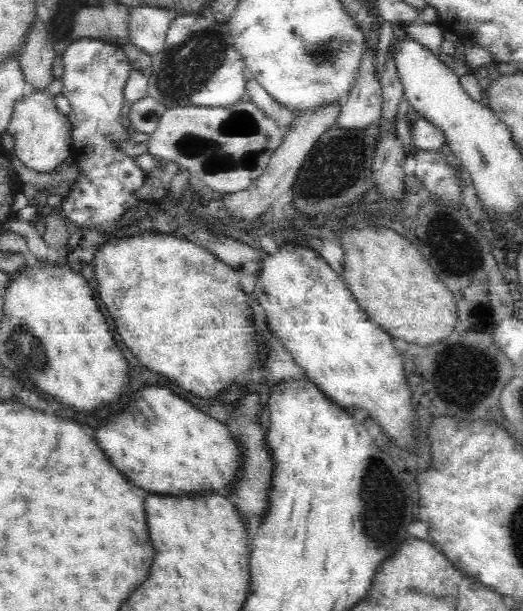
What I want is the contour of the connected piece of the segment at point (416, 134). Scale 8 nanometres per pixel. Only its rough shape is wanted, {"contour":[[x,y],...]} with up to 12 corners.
{"contour":[[416,111],[409,118],[415,151],[447,147],[444,132]]}

